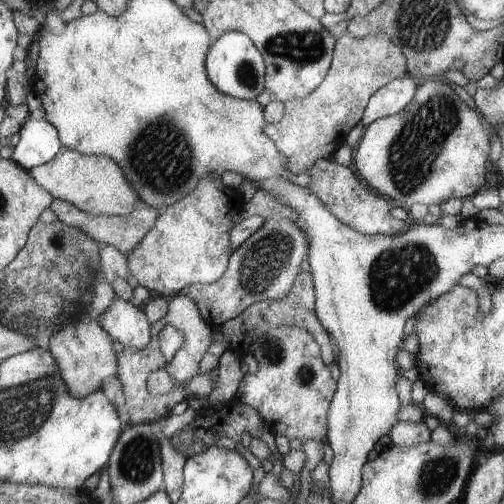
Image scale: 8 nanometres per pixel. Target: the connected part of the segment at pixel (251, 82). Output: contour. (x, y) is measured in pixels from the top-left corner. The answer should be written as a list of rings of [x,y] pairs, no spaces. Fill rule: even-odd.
[[[225,32],[217,40],[211,40],[211,50],[207,50],[207,62],[205,62],[207,78],[215,88],[231,98],[239,100],[257,100],[259,94],[265,90],[265,64],[263,56],[251,44],[251,40],[241,32]]]

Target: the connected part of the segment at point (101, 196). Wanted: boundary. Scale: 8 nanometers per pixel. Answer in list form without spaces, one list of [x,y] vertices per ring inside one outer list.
[[[61,148],[49,162],[27,170],[27,174],[57,200],[73,204],[93,216],[127,216],[139,208],[139,196],[131,188],[131,182],[127,182],[127,176],[123,176],[123,168],[107,156],[81,156],[75,150]]]

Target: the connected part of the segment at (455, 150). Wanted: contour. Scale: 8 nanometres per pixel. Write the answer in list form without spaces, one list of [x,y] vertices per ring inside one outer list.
[[[443,78],[417,82],[417,90],[407,104],[405,110],[379,118],[371,122],[363,136],[359,138],[355,152],[353,152],[353,170],[359,178],[367,182],[369,188],[377,190],[379,194],[395,200],[399,208],[409,212],[413,206],[439,206],[447,200],[467,200],[467,196],[475,196],[481,188],[485,176],[485,160],[489,156],[489,136],[497,136],[495,126],[487,122],[481,114],[473,114],[455,94],[453,90],[443,84]]]

